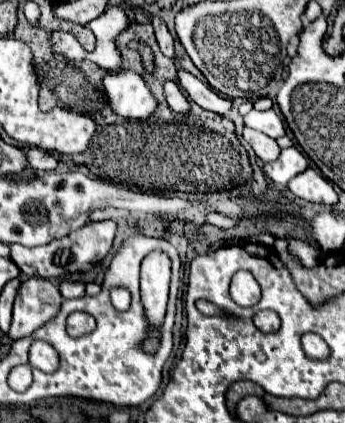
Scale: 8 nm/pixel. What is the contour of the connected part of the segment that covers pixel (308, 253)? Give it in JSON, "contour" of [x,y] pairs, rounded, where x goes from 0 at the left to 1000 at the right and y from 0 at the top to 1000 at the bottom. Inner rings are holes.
{"contour":[[[838,567],[838,591],[884,631],[904,634],[925,624],[930,596],[890,567]]]}

